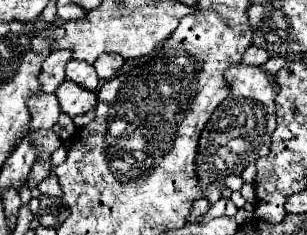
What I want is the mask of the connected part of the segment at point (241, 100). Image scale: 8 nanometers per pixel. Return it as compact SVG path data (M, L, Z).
M236 63L226 69L224 77L230 85L230 95L216 107L200 137L198 175L202 177L202 189L222 177L240 175L250 163L266 157L270 149L270 135L276 129L274 97L278 93L278 85L274 75L270 75L262 65Z

